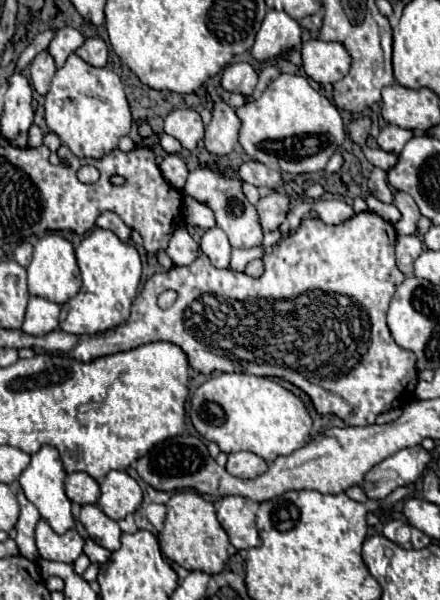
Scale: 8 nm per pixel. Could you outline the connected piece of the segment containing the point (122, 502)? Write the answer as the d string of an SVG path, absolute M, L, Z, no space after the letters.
M109 471L101 481L101 497L97 505L107 517L121 521L139 507L141 499L141 487L135 479L131 479L125 471Z

